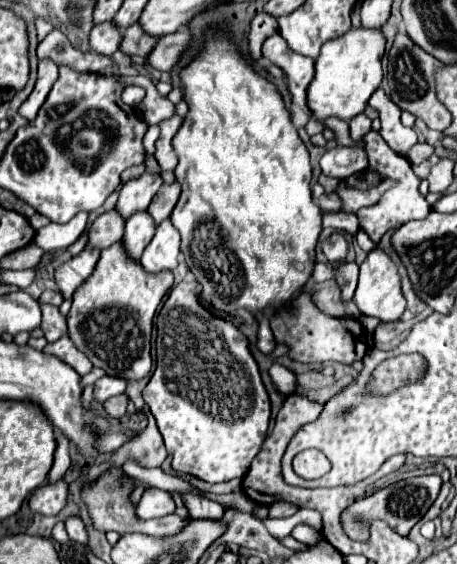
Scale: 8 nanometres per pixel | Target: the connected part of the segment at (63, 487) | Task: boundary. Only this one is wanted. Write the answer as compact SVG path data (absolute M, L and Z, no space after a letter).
M60 478L54 484L46 482L44 486L40 486L30 496L28 506L32 512L38 512L42 516L54 516L66 506L66 498L68 498L68 484L64 482L64 478Z

